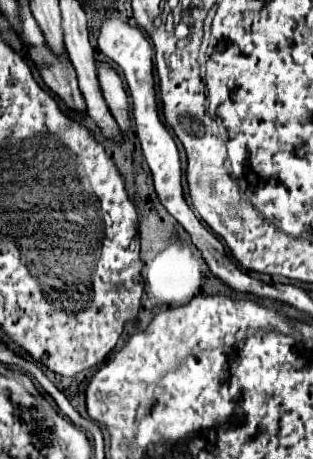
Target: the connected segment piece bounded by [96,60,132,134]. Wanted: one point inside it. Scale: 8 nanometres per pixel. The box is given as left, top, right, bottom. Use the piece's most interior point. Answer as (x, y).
(112, 88)

